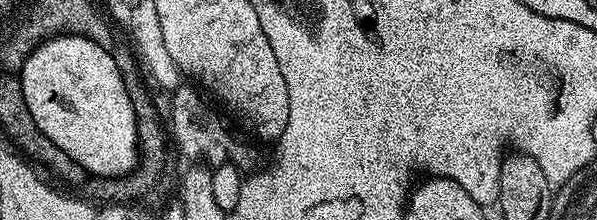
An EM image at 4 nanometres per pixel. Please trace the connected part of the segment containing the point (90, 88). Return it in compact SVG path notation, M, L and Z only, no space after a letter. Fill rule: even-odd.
M56 35L36 46L35 49L25 57L22 64L24 65L21 82L23 84L24 99L29 114L32 115L33 121L37 123L41 131L43 131L57 147L61 147L61 150L65 151L70 159L76 160L77 163L84 168L84 171L95 179L100 177L124 177L129 170L134 169L135 162L139 160L139 140L137 139L137 127L135 126L137 105L133 100L133 96L125 87L125 83L122 81L122 73L118 70L117 63L114 62L110 48L104 47L98 41L91 41L87 37Z

